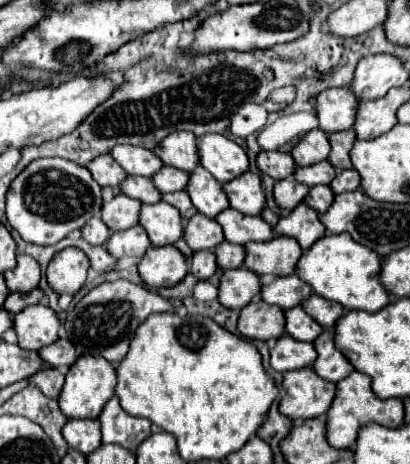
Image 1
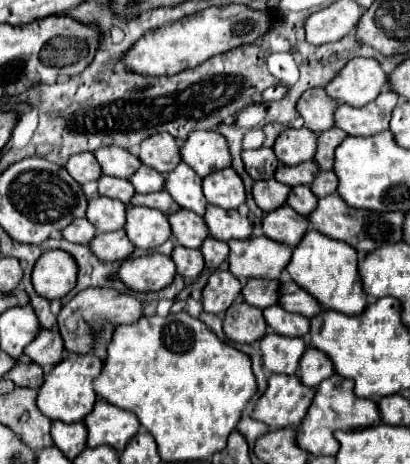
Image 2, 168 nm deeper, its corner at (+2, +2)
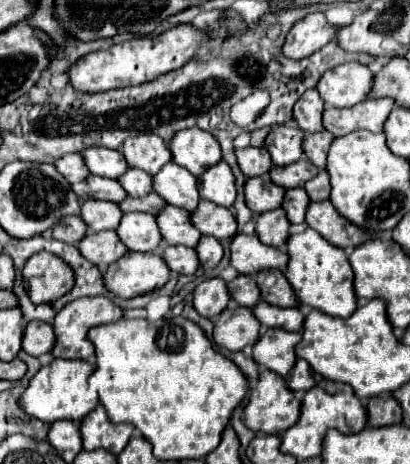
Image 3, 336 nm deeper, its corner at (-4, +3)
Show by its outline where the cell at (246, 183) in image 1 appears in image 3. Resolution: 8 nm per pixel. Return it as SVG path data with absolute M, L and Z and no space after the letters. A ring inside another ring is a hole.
M220 160L218 164L210 166L204 174L200 174L198 192L200 198L204 200L210 200L224 208L232 208L236 200L236 186L234 186L234 176L230 166L224 160Z

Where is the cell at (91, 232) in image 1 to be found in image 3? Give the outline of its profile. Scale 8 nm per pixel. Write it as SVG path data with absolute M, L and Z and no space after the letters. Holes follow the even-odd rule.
M64 216L60 222L52 228L52 236L66 244L78 244L86 234L86 224L80 216Z

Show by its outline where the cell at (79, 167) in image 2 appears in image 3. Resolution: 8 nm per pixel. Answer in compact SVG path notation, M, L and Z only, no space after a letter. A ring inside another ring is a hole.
M66 154L54 162L54 168L70 182L70 186L82 182L88 176L86 164L82 162L80 154Z

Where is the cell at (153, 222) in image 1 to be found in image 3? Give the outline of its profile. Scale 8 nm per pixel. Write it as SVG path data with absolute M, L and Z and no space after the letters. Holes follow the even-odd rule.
M144 212L124 214L118 228L118 238L132 252L154 252L160 246L160 234L156 226L156 218Z

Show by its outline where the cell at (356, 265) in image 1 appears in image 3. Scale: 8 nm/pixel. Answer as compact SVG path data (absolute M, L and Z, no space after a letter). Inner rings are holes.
M306 228L300 234L290 234L286 246L288 246L286 250L288 264L284 268L284 276L288 278L298 304L316 308L330 316L348 318L356 310L356 296L352 294L354 274L350 270L348 256L336 246L330 246L316 230L310 228Z

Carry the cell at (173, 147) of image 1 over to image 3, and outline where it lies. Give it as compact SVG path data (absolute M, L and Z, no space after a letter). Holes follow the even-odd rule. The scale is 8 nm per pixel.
M140 134L136 138L128 138L120 150L130 168L140 168L148 174L156 174L166 162L170 162L170 150L166 150L166 142L156 134Z

